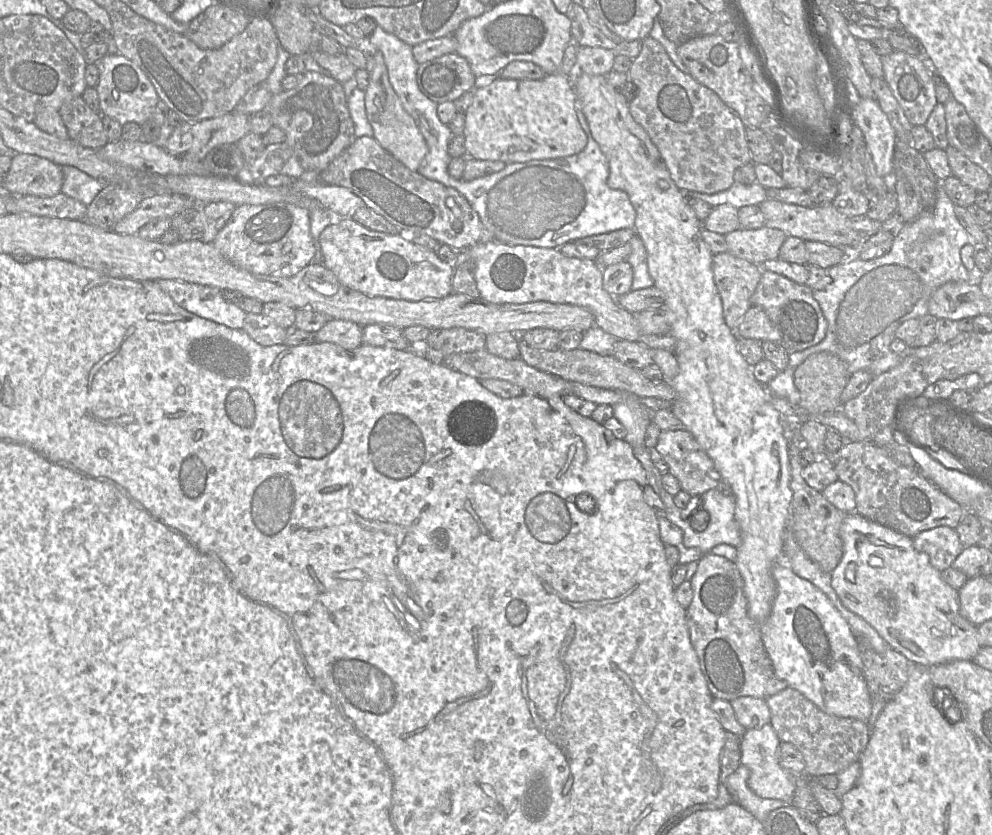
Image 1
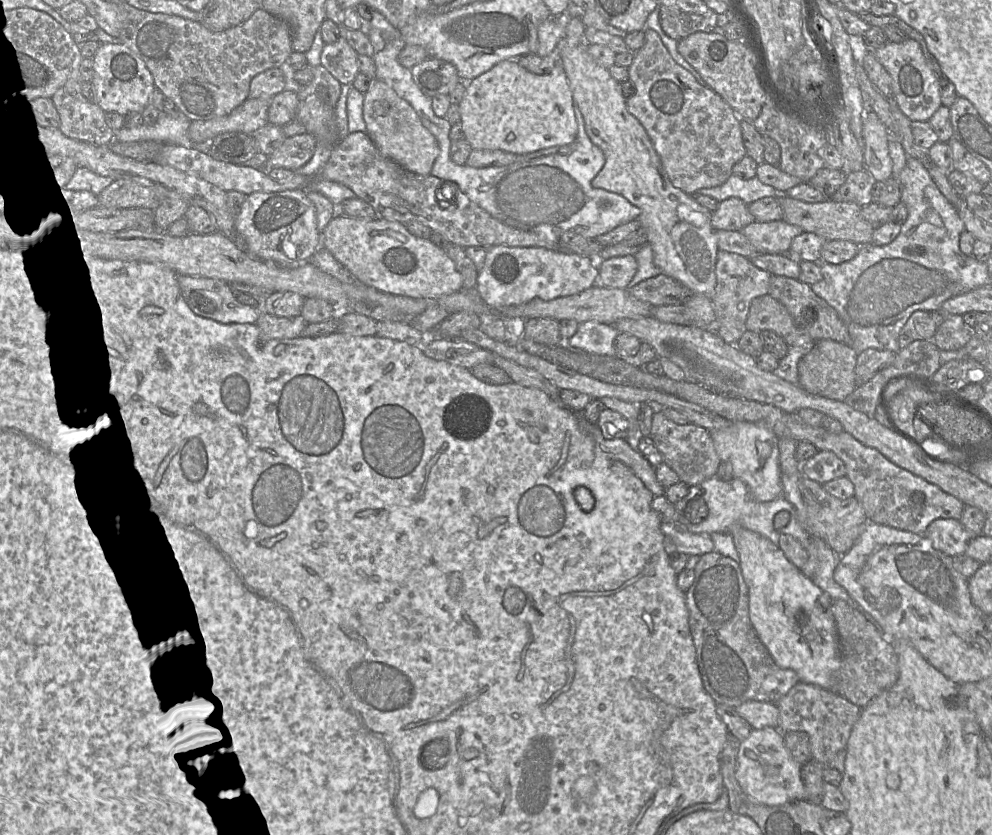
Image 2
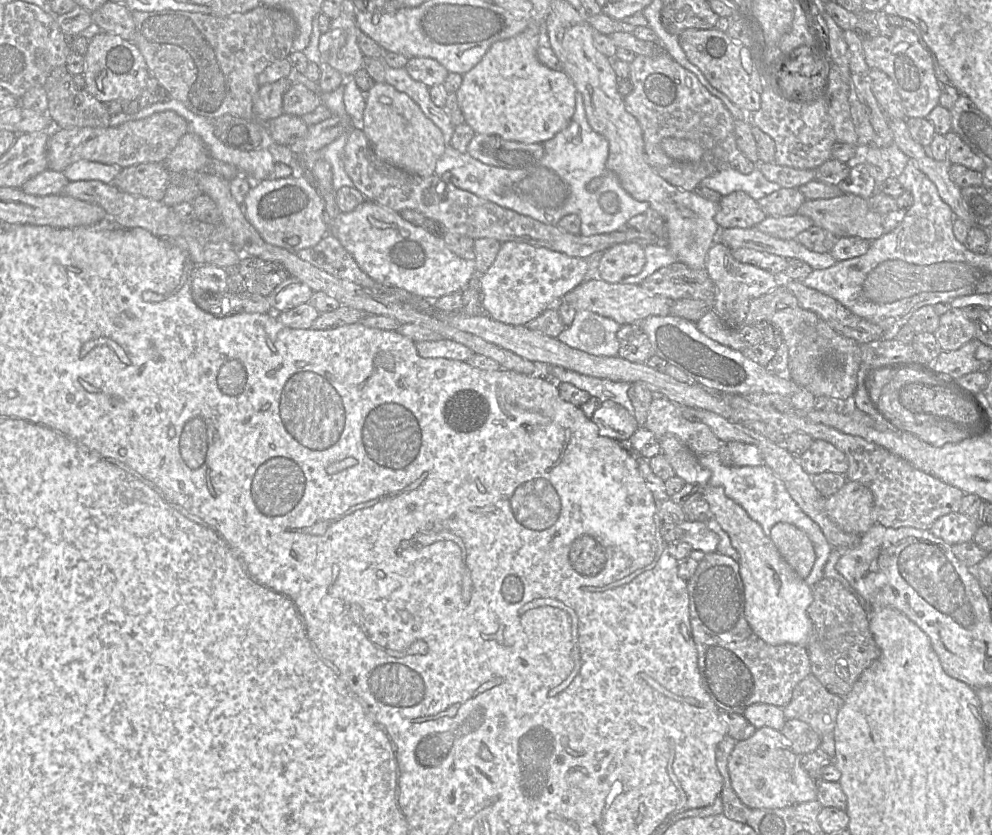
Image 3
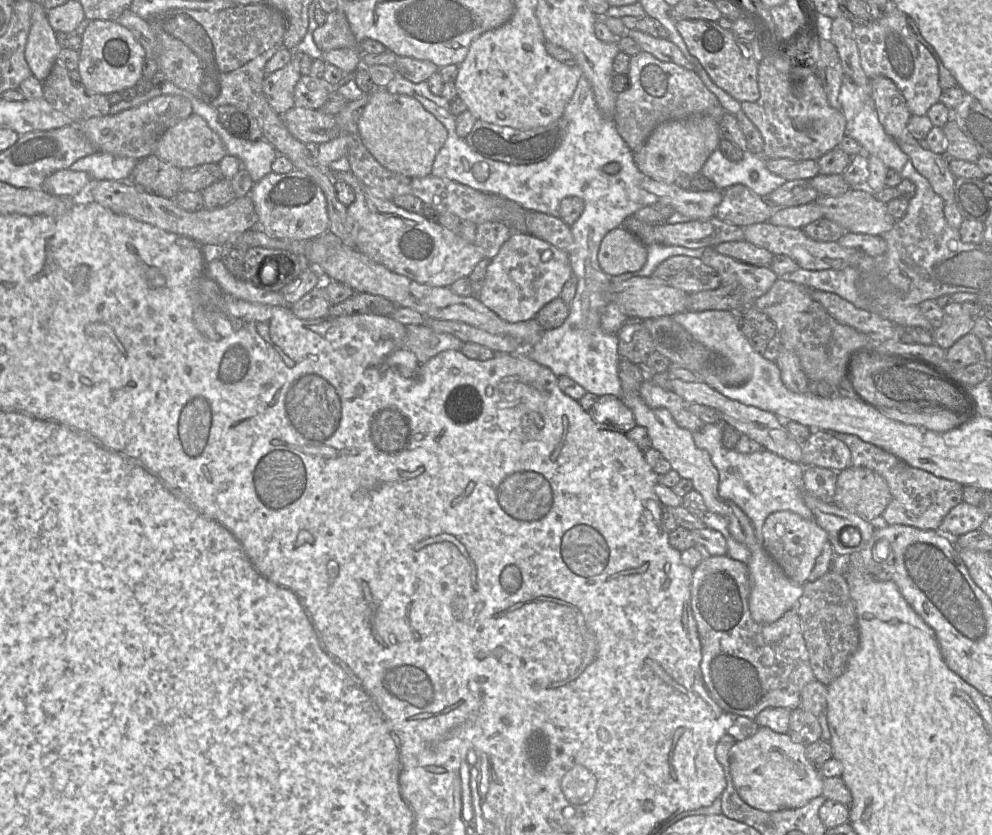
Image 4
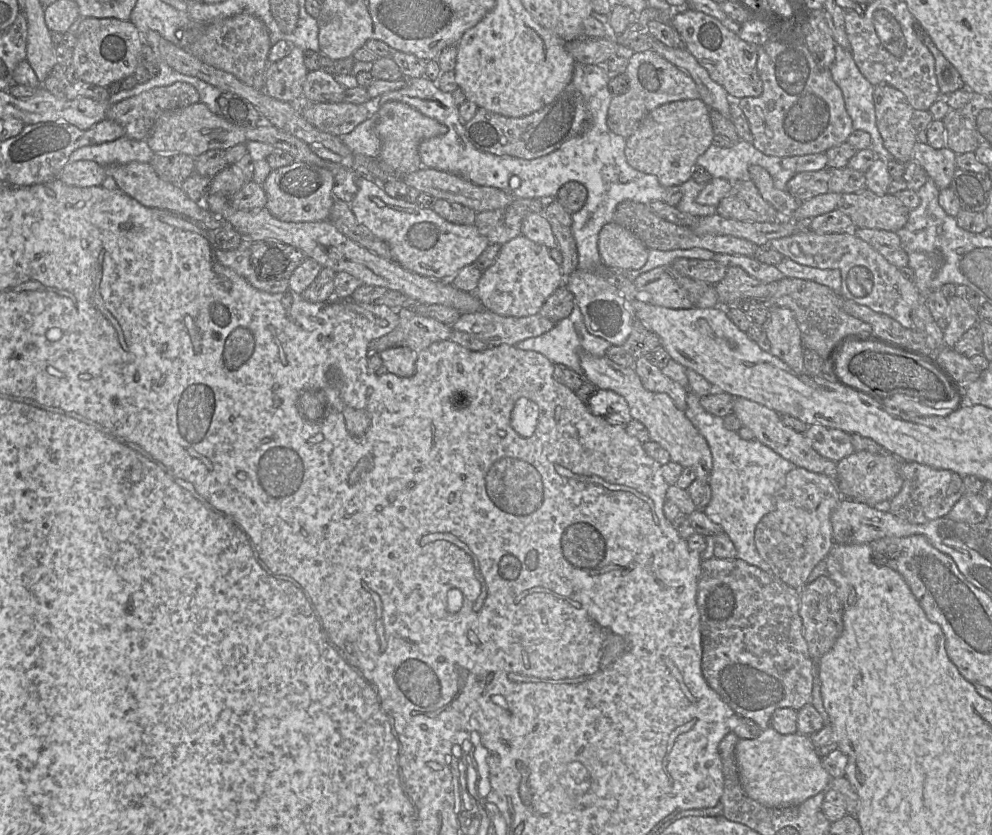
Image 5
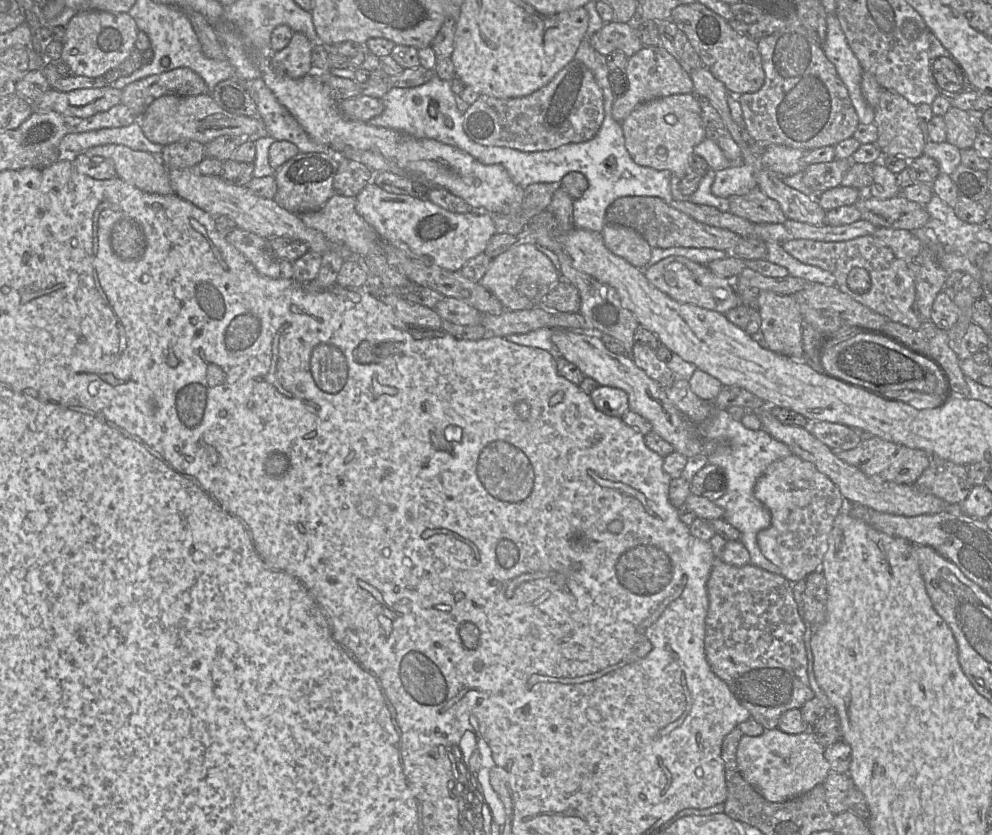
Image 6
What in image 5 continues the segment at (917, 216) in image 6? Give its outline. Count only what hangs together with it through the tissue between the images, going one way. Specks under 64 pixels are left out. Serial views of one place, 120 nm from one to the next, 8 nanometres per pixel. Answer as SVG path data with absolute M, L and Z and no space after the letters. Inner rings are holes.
M867 188L843 194L838 210L848 215L854 228L879 229L897 232L907 223L909 210L896 195L876 195Z

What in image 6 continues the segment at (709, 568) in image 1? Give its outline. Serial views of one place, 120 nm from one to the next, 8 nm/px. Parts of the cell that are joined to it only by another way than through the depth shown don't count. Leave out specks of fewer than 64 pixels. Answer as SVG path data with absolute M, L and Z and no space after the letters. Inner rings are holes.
M716 560L708 581L708 612L705 619L705 656L712 671L723 680L765 729L778 726L780 716L787 710L801 708L814 697L807 674L804 643L805 624L793 596L793 583L783 576L764 571L751 564L735 567Z

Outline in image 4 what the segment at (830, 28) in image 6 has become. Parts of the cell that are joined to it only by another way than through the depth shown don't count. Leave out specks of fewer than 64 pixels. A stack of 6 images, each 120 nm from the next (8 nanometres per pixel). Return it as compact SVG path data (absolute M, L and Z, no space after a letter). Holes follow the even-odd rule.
M844 74L839 101L841 111L846 119L846 135L855 139L862 146L863 153L867 156L878 157L887 168L892 168L900 173L910 158L900 149L897 142L885 132L881 125L871 98L870 83L869 88L861 87Z

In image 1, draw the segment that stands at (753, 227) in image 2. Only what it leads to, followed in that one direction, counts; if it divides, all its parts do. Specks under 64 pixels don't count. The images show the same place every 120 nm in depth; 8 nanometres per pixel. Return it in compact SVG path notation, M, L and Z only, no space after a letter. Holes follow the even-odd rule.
M776 228L737 229L725 235L728 252L738 258L761 266L779 257L779 251L787 235Z

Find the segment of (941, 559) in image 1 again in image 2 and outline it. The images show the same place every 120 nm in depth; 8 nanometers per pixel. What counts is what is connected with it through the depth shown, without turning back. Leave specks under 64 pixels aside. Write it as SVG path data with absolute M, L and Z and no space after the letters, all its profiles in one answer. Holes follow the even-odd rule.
M936 519L924 535L936 550L950 557L964 554L972 539L960 520L956 519Z

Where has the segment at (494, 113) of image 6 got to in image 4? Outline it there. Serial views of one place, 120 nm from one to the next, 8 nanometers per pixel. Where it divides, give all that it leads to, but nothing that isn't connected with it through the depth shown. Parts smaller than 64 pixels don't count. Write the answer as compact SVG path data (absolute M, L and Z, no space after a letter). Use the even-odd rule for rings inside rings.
M564 115L559 121L530 130L499 126L477 119L465 141L472 150L483 157L511 165L529 165L541 162L552 155L560 146L564 133Z

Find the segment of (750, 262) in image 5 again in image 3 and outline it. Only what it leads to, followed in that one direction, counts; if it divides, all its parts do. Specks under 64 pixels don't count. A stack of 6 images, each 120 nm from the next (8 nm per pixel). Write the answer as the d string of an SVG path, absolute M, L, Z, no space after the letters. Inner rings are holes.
M715 242L709 249L705 269L716 286L713 309L727 327L735 330L744 325L750 302L780 284L780 277L757 266L737 261L731 249L721 242Z

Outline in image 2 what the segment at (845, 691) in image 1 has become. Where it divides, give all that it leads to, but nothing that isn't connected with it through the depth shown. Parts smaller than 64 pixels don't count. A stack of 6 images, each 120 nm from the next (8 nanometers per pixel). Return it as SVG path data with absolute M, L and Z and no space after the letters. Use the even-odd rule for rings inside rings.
M732 526L739 565L748 589L749 618L752 627L775 663L796 672L799 681L832 690L832 678L841 665L839 636L831 610L832 599L795 567L769 539L740 526Z

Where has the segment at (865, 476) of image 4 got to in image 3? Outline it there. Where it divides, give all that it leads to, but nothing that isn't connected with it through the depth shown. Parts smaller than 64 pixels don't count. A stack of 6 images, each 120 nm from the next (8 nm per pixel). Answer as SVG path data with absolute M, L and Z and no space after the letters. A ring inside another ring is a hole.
M847 481L835 494L825 499L830 518L844 532L862 536L876 524L874 496L869 488Z

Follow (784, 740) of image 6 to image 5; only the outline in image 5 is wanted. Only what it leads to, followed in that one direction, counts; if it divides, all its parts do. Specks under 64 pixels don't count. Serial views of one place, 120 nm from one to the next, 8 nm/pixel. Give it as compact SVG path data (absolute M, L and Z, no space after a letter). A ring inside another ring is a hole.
M769 726L755 739L740 739L735 746L736 764L741 785L746 794L766 807L788 807L798 805L808 798L825 792L832 777L822 765L822 758L816 753L808 735L800 733L781 734Z

